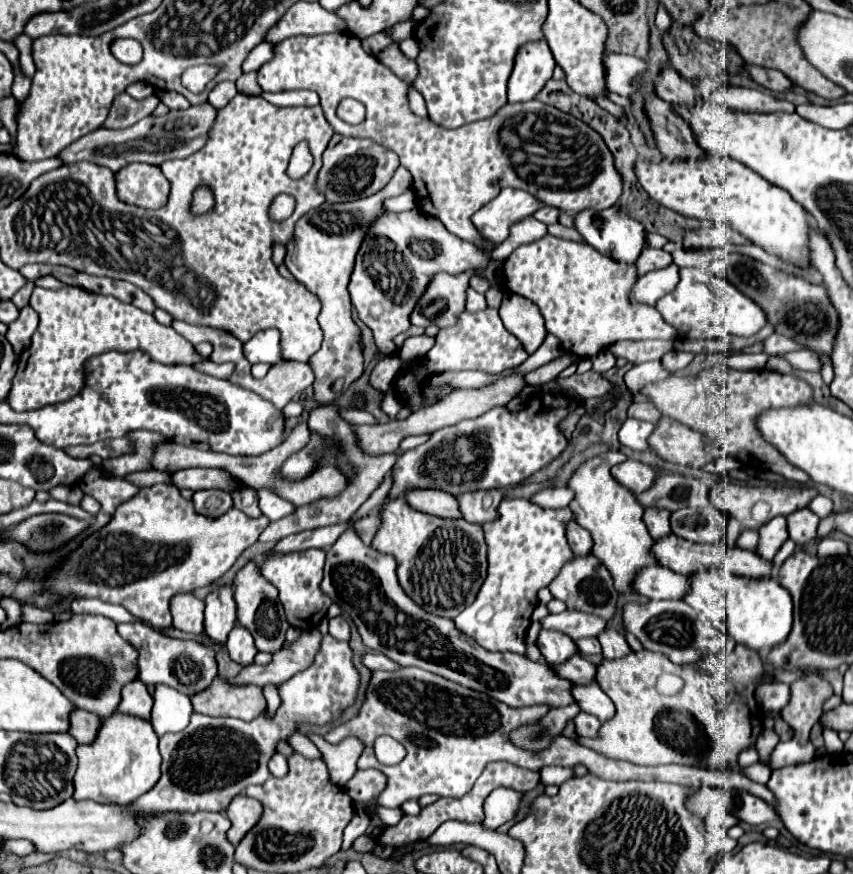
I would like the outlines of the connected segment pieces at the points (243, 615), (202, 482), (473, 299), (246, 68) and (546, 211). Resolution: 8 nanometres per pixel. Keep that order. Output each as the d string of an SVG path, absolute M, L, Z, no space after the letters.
M248 561L236 573L236 577L234 577L234 599L238 605L238 623L244 623L244 627L248 627L248 631L252 631L256 649L276 653L284 645L284 635L286 635L290 625L286 621L284 607L278 599L278 589L262 577L256 561Z
M180 469L172 473L172 485L178 489L226 489L232 491L232 487L238 487L238 481L224 469Z
M470 287L468 293L466 293L466 309L468 309L470 313L476 313L476 311L482 311L482 309L486 309L486 307L488 307L488 305L486 305L484 295L476 293L476 291Z
M260 43L256 45L254 51L250 51L250 55L246 57L246 61L242 63L242 73L250 73L250 71L258 71L260 65L264 65L268 59L272 59L272 47L270 43Z
M542 207L542 209L538 209L536 215L532 215L532 217L538 219L538 221L542 221L544 225L552 225L552 223L558 221L558 215L560 215L560 211L556 211L554 207Z

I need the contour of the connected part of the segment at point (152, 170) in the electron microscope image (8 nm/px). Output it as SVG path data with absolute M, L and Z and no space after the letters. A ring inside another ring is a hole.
M132 163L116 173L120 201L142 209L160 209L168 201L170 183L158 167Z

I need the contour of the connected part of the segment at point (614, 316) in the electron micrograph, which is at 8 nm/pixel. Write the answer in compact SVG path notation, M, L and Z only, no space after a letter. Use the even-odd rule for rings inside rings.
M552 235L536 243L518 247L502 263L502 285L510 293L522 295L540 307L546 319L546 329L570 351L582 359L594 357L602 349L624 339L668 339L674 341L676 333L656 307L630 303L630 289L636 283L636 267L612 263L586 243L564 241Z

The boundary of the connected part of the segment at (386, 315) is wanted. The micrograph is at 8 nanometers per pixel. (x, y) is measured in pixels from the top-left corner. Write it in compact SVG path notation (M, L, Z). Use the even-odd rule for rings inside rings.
M418 207L402 213L384 211L384 215L378 215L366 231L356 255L356 267L348 291L358 317L372 329L378 349L392 355L398 351L392 339L408 331L408 315L412 313L416 299L424 293L428 279L440 271L458 275L474 269L482 269L482 277L500 287L500 263L492 263L486 253L474 247L474 243L452 235L432 215L424 215Z

